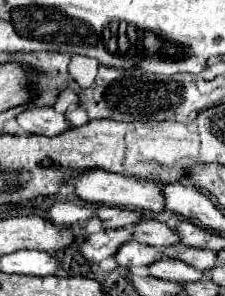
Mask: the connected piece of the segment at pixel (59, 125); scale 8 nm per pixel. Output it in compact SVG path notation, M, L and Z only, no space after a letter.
M30 107L22 111L16 117L16 121L24 133L40 133L40 135L58 135L70 127L64 121L64 115L56 113L54 107Z

